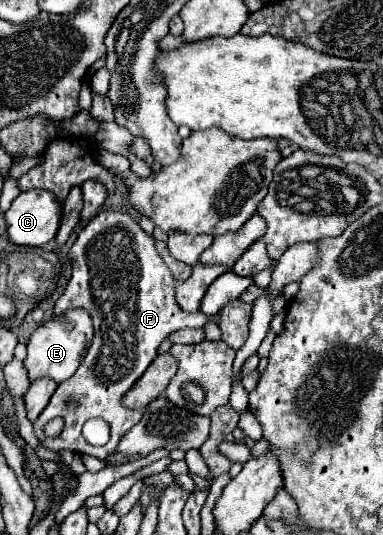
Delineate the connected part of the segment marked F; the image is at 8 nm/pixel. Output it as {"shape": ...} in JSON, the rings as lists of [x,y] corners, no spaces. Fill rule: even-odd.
{"shape":[[[101,211],[79,233],[69,257],[73,261],[73,277],[55,303],[55,315],[69,307],[87,309],[93,319],[95,337],[75,375],[59,385],[49,405],[33,421],[33,431],[41,445],[51,451],[69,449],[79,455],[105,459],[115,453],[119,439],[143,417],[143,411],[127,409],[123,405],[123,395],[157,357],[161,341],[181,327],[205,327],[209,321],[219,325],[219,315],[207,317],[203,313],[185,313],[177,305],[177,281],[161,261],[155,249],[155,239],[127,213]],[[55,417],[63,417],[65,429],[59,437],[49,439],[43,433],[43,425]],[[93,417],[101,417],[111,425],[111,439],[103,447],[89,445],[81,435],[83,423]]]}

